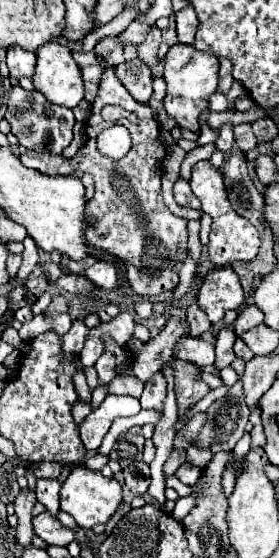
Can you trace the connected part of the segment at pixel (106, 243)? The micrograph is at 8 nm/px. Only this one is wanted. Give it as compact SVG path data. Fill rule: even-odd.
M104 67L98 95L92 101L92 115L86 121L86 137L88 139L84 147L72 159L66 159L62 155L26 151L20 155L20 161L30 169L54 177L72 175L72 171L90 173L94 177L96 191L86 205L86 231L84 231L86 243L116 255L126 265L130 287L138 295L146 297L150 293L164 293L174 289L178 285L178 271L188 253L186 251L188 231L186 231L186 221L172 215L162 201L160 177L162 177L162 161L166 157L166 145L160 141L160 125L154 119L152 109L144 103L138 103L126 91L126 87L118 81L112 67ZM106 103L122 105L128 111L136 113L138 117L138 125L130 123L128 119L120 121L124 127L128 127L132 137L132 147L120 161L112 161L110 157L104 157L96 147L98 133L112 125L104 121L100 115L100 109Z

